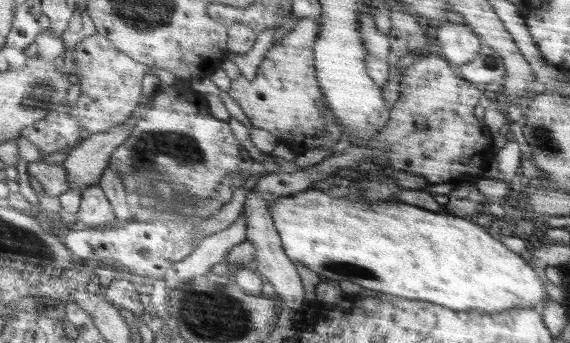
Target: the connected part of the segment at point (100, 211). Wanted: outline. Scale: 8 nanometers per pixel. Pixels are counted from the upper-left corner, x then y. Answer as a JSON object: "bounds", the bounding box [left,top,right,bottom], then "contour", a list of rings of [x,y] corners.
{"bounds":[74,184,115,227],"contour":[[[98,184],[84,191],[81,210],[74,216],[93,227],[115,225],[115,213],[107,199],[107,192]]]}

